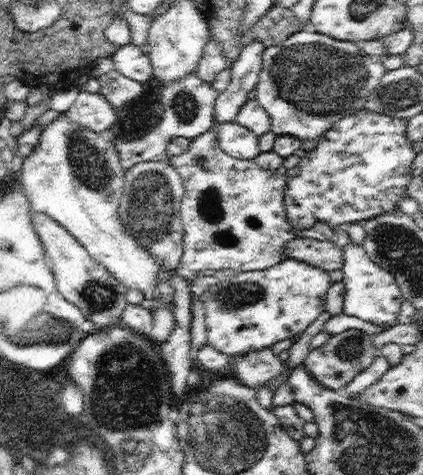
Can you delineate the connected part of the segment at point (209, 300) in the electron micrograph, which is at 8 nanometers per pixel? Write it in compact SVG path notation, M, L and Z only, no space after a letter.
M285 258L283 262L253 272L235 272L225 282L209 286L201 294L207 326L207 346L221 354L245 354L273 346L279 340L303 334L307 326L325 312L325 298L331 280L329 272L307 262Z

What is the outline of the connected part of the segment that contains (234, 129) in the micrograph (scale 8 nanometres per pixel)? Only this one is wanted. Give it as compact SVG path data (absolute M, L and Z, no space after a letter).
M215 120L213 130L215 130L217 146L223 154L229 154L229 156L241 158L241 160L253 160L255 156L261 154L259 138L249 128L237 124L235 120L231 120L231 122Z

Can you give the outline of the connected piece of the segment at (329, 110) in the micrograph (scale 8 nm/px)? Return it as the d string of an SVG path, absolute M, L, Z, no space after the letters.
M303 30L291 34L281 46L271 46L263 52L263 68L253 90L257 90L255 100L261 108L265 108L271 132L275 132L275 136L283 134L293 136L297 140L319 140L323 132L329 130L339 118L355 114L363 108L365 98L381 82L383 74L383 62L377 62L375 56L359 52L359 48L353 42L339 42L315 30Z

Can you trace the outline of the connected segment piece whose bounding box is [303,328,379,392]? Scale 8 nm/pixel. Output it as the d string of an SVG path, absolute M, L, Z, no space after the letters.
M355 328L355 330L347 330L343 334L335 334L323 346L309 350L303 366L317 382L321 382L325 388L337 392L343 386L347 386L357 374L367 370L375 362L377 356L379 356L379 348L373 346L373 340L369 338L369 334Z

